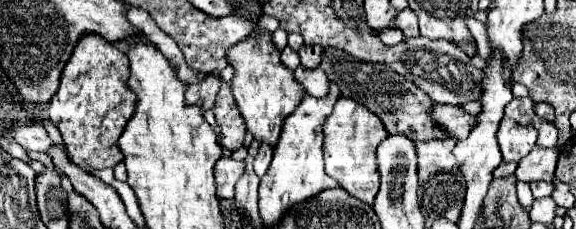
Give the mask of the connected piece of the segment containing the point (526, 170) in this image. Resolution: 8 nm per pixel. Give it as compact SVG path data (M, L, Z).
M534 147L520 163L516 169L518 181L554 181L554 171L556 171L556 161L558 161L560 151L554 149L540 149Z

